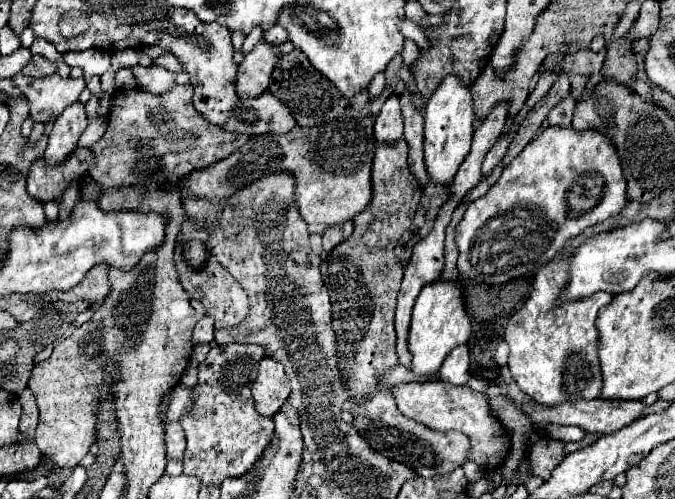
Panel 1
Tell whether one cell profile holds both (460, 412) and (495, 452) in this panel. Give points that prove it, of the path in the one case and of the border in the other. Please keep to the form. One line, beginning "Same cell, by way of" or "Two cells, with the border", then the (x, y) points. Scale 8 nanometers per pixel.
Same cell, by way of (478, 430)

